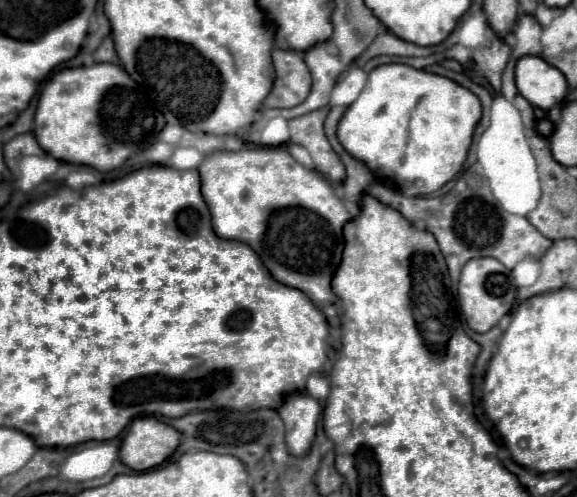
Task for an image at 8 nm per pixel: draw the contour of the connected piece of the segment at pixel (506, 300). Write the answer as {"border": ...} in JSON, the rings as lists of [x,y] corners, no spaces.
{"border":[[[478,257],[478,259],[470,259],[462,267],[462,275],[458,283],[458,303],[466,323],[476,333],[490,331],[512,309],[514,299],[516,299],[516,287],[512,283],[510,271],[498,259]]]}

